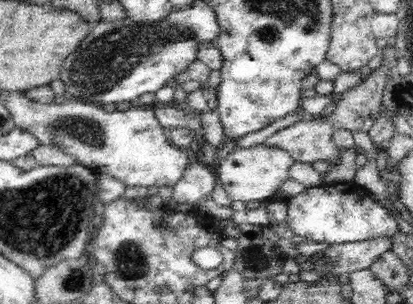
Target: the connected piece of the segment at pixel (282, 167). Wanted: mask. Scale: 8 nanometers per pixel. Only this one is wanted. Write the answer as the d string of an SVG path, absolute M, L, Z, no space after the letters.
M256 146L254 148L238 148L227 160L215 164L217 183L227 192L231 200L248 203L272 200L277 189L288 179L289 168L295 160L289 153L279 149Z

